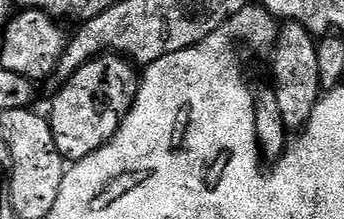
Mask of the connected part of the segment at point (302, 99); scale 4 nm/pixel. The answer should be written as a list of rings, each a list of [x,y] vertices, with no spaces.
[[[294,23],[284,24],[275,39],[271,55],[271,77],[275,80],[271,81],[276,91],[284,127],[288,131],[302,130],[309,123],[324,92],[317,63],[316,38],[305,27]]]

